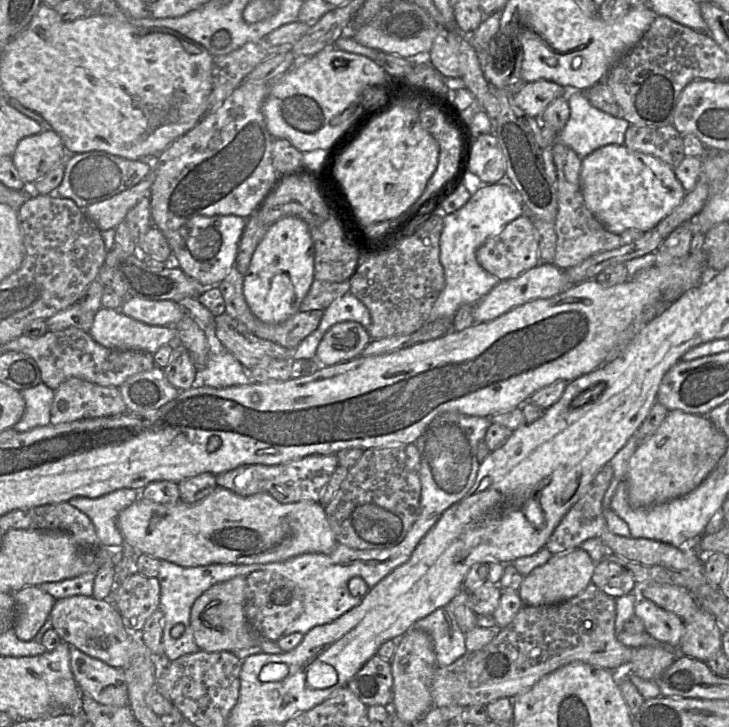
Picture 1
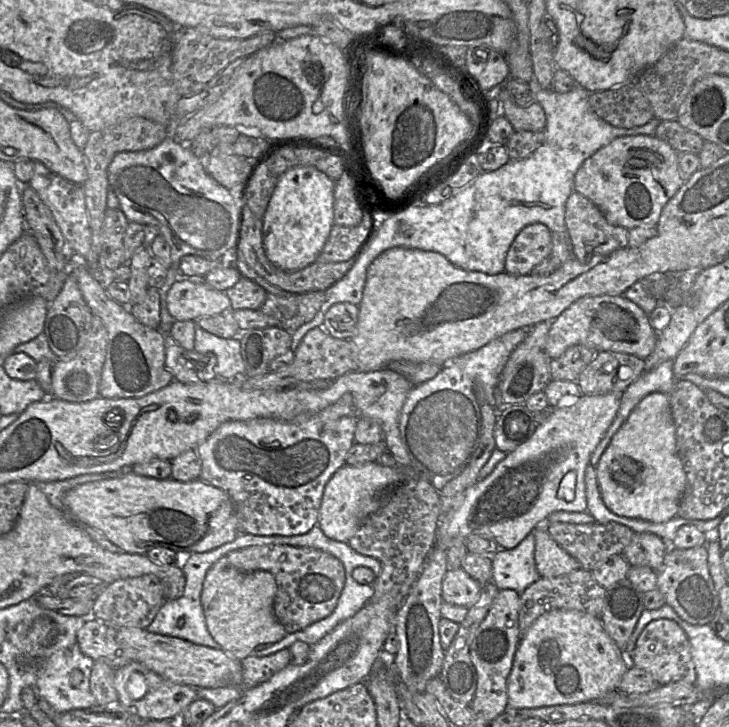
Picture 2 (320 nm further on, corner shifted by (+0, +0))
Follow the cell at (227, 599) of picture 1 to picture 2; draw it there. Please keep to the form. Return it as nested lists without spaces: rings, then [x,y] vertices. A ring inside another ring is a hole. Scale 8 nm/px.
[[[226,556],[211,566],[203,583],[201,605],[207,629],[221,650],[241,661],[258,645],[272,645],[285,637],[287,633],[273,611],[276,590],[275,577],[268,571],[240,571]]]

